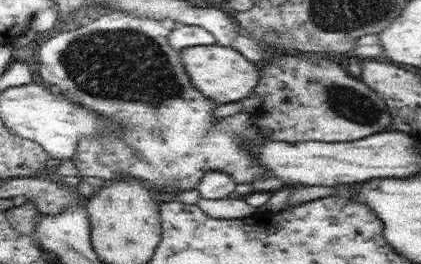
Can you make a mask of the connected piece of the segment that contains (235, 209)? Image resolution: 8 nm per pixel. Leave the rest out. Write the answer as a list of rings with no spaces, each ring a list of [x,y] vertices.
[[[200,197],[198,205],[208,217],[214,219],[240,219],[249,218],[257,214],[257,208],[246,203],[245,197],[222,198],[222,199],[206,199]]]

